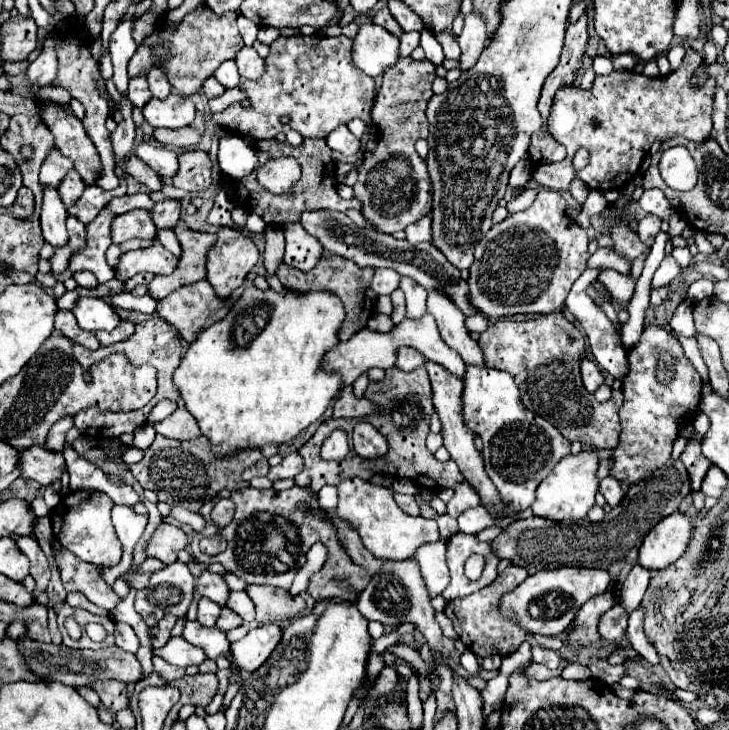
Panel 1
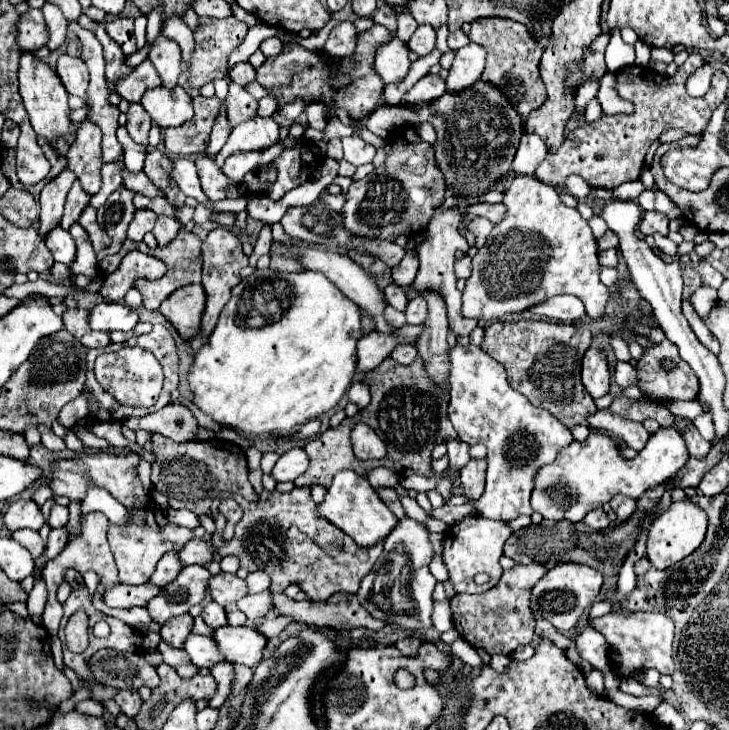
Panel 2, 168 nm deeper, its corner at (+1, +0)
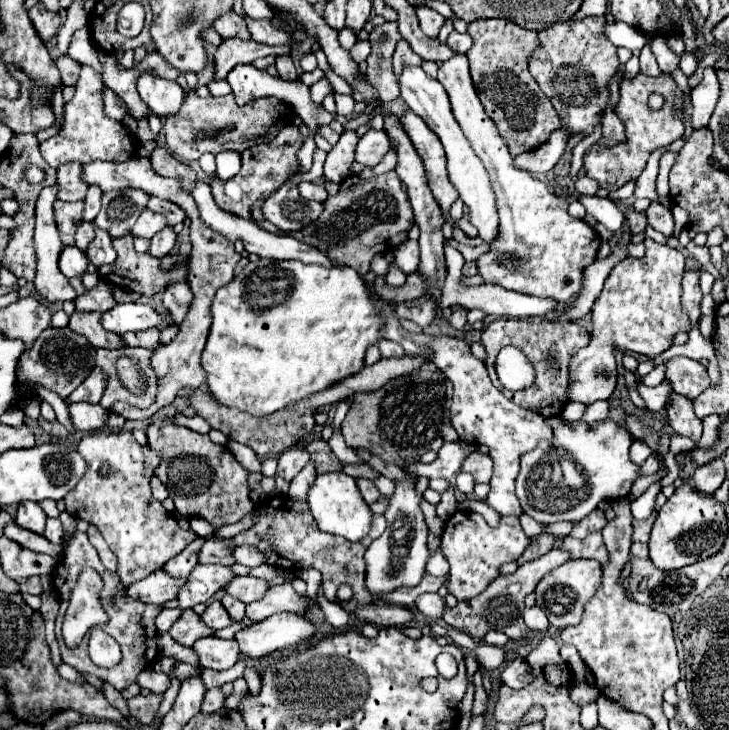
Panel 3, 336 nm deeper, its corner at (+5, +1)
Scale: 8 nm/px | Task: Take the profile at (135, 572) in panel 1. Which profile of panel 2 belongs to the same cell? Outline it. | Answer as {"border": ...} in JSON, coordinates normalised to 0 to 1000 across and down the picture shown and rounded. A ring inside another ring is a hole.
{"border":[[[228,758],[219,766],[211,788],[206,790],[206,799],[228,804],[228,799],[233,799],[233,796],[239,796],[244,790],[244,782],[250,782],[250,777],[252,777],[252,771],[244,766],[241,758]]]}

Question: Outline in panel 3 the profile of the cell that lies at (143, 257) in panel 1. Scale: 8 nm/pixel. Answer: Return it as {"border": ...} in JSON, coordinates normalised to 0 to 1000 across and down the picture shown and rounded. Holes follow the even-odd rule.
{"border":[[[134,386],[129,395],[118,397],[112,405],[104,408],[104,425],[112,427],[145,427],[159,419],[156,397],[145,386]]]}

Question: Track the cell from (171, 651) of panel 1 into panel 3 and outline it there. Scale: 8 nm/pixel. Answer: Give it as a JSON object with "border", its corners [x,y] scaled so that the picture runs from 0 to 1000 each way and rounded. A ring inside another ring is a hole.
{"border":[[[283,871],[266,879],[266,893],[274,901],[277,915],[291,918],[310,918],[326,907],[326,882],[321,877],[305,877],[296,871]]]}

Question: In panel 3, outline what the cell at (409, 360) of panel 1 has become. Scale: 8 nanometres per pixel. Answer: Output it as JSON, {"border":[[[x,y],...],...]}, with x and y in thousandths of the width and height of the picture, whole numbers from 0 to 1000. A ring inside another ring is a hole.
{"border":[[[535,466],[519,468],[519,477],[521,477],[521,482],[524,482],[524,490],[549,490],[549,488],[554,488],[551,474],[549,474],[549,471],[540,471],[540,468],[535,468]]]}

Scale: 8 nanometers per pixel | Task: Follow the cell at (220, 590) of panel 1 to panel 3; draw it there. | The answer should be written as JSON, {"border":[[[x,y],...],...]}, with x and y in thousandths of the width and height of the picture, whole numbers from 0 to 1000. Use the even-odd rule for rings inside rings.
{"border":[[[324,789],[310,800],[307,808],[310,808],[310,814],[340,827],[340,825],[354,822],[365,811],[365,805],[368,805],[368,800],[362,795],[354,795],[346,789]]]}

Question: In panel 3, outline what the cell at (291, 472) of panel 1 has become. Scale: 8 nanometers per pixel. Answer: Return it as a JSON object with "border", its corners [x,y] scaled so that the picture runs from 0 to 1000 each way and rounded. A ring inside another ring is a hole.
{"border":[[[403,611],[381,625],[381,644],[379,649],[390,658],[401,658],[417,638],[422,636],[422,619],[414,611]]]}

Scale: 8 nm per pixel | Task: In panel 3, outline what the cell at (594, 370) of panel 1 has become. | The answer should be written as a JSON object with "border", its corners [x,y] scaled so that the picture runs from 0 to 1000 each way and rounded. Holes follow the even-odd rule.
{"border":[[[889,326],[886,348],[881,353],[856,353],[848,364],[842,364],[842,370],[837,373],[834,384],[829,386],[829,395],[812,422],[815,452],[812,452],[809,471],[804,477],[793,479],[782,496],[782,548],[798,551],[798,553],[812,553],[818,548],[837,545],[837,540],[842,537],[842,529],[845,529],[842,477],[897,490],[922,474],[922,460],[927,455],[947,452],[947,438],[941,436],[941,427],[936,427],[936,422],[933,422],[936,375],[938,375],[938,348],[919,337],[900,334],[892,326]]]}

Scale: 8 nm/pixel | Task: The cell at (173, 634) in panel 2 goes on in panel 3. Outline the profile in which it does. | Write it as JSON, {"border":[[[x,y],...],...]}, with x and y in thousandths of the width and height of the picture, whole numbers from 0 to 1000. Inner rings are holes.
{"border":[[[252,836],[250,844],[236,855],[236,860],[230,863],[230,868],[241,879],[247,879],[252,885],[263,885],[272,874],[294,868],[294,863],[285,860],[266,836]]]}

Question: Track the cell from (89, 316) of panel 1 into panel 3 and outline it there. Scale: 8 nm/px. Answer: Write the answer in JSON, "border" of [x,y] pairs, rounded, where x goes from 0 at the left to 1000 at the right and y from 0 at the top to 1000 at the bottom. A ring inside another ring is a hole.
{"border":[[[195,414],[159,416],[154,425],[140,430],[140,447],[159,458],[211,449],[222,441],[236,444],[236,436],[222,436],[206,416],[195,416]]]}

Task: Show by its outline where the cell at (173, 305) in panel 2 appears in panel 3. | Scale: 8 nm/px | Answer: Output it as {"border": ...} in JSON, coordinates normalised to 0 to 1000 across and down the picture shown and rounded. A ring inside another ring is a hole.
{"border":[[[258,386],[233,389],[225,397],[225,419],[233,427],[233,433],[239,436],[239,444],[247,444],[255,436],[261,416],[263,416],[263,397],[261,397]]]}

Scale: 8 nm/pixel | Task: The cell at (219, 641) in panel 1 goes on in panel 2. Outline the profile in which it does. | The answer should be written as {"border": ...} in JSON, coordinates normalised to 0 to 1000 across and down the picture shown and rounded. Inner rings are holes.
{"border":[[[302,859],[294,870],[310,905],[332,908],[337,914],[351,914],[359,905],[368,873],[348,859]]]}

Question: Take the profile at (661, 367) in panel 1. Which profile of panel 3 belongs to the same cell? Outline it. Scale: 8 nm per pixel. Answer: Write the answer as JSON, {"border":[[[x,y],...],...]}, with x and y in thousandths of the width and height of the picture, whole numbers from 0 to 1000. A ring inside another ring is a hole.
{"border":[[[927,488],[919,490],[911,501],[914,501],[914,521],[919,523],[927,540],[941,540],[941,545],[952,548],[968,534],[968,529],[974,529],[974,515],[968,504],[955,493]]]}

